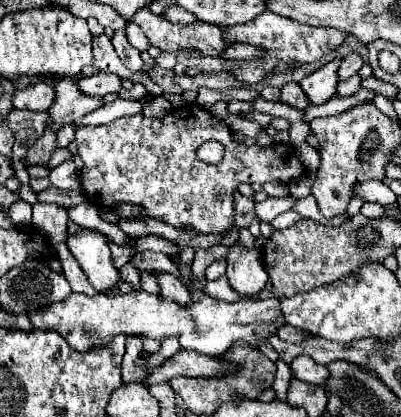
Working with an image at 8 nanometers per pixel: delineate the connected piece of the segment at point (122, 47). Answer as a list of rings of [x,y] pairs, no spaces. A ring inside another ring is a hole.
[[[124,29],[114,31],[114,35],[112,35],[112,45],[114,45],[116,53],[120,55],[122,63],[124,63],[128,69],[132,69],[132,71],[142,71],[142,65],[144,65],[144,63],[142,63],[142,59],[140,59],[140,51],[128,43]]]

